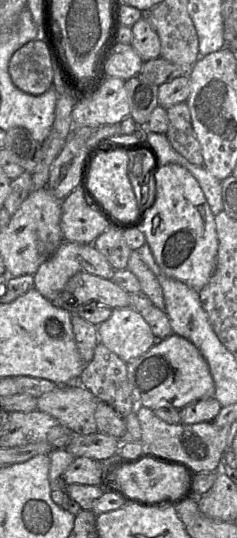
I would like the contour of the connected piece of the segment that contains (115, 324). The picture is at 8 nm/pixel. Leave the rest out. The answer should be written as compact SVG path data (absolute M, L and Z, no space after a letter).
M132 307L116 308L111 316L97 327L99 342L128 363L154 346L154 335L142 315Z

